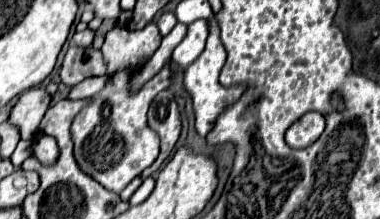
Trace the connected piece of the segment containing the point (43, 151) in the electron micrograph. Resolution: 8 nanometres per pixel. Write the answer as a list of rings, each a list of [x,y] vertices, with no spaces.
[[[39,135],[33,145],[31,145],[31,151],[33,151],[33,157],[45,165],[45,167],[51,167],[55,165],[55,161],[59,159],[59,145],[53,137],[49,135]]]

